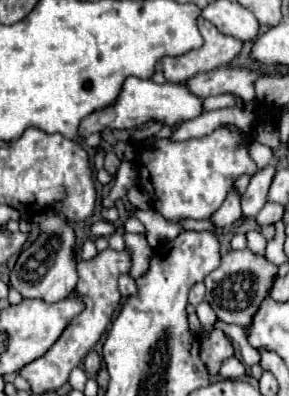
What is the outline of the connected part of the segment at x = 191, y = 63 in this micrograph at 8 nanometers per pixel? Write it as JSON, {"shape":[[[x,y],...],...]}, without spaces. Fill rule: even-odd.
{"shape":[[[198,18],[198,30],[204,38],[204,44],[196,50],[190,50],[182,56],[164,56],[160,60],[164,78],[174,84],[182,84],[188,76],[208,72],[220,66],[228,66],[234,56],[238,56],[242,42],[234,36],[222,34],[214,24],[204,18]]]}

